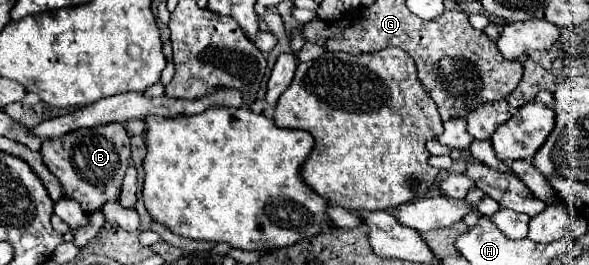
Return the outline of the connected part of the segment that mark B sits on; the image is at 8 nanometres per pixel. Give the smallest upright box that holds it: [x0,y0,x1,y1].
[43,123,131,213]

